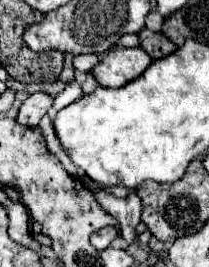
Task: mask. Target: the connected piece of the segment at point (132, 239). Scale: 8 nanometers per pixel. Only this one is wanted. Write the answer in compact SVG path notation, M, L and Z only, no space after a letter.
M88 184L88 190L96 196L100 206L106 208L106 212L116 216L120 224L120 236L126 240L126 244L136 244L138 242L136 226L140 224L140 214L142 214L140 198L136 194L128 194L126 198L116 198L110 192L96 190L92 184Z

